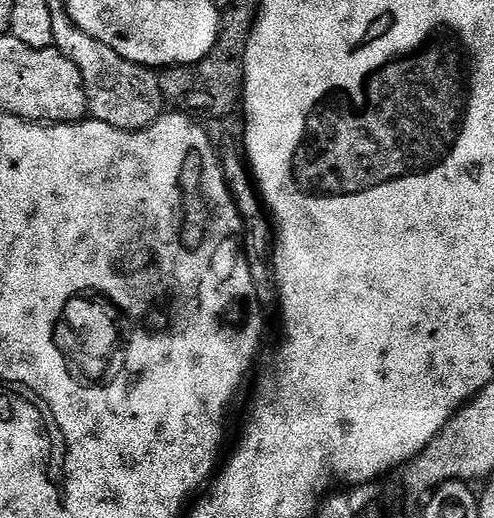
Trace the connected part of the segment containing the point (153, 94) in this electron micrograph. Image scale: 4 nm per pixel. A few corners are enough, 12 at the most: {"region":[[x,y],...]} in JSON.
{"region":[[100,43],[79,57],[96,120],[147,129],[162,78]]}

